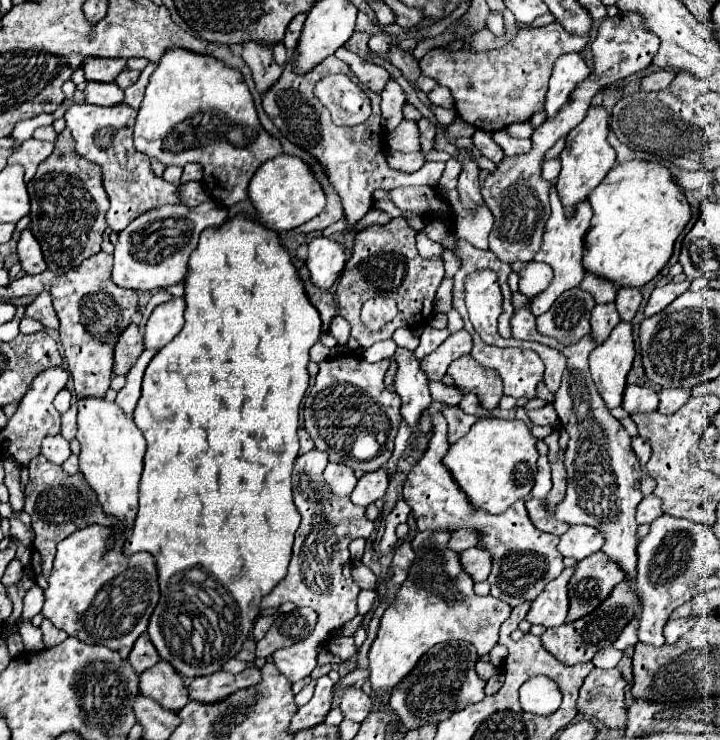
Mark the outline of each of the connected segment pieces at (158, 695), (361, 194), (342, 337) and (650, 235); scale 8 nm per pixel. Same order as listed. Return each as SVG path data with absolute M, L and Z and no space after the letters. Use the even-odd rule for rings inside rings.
M165 660L147 669L139 679L140 693L151 697L169 712L177 712L189 702L183 678Z
M293 54L289 58L281 78L263 94L263 110L269 114L269 118L281 130L283 136L287 136L293 144L309 150L325 166L331 184L335 186L337 194L343 200L345 218L349 220L351 226L359 218L363 218L367 214L367 210L373 206L371 194L375 188L394 189L405 186L439 184L445 162L425 162L421 169L413 173L389 168L389 164L385 162L385 156L381 152L383 150L383 130L379 124L379 118L381 118L381 108L379 108L381 96L379 94L369 92L373 114L363 124L359 124L359 126L335 126L333 124L329 110L317 100L313 90L321 78L325 78L329 74L337 74L337 72L347 74L351 80L359 82L359 78L353 74L353 70L343 60L339 60L335 56L327 56L321 64L313 66L305 74L295 72L295 68L293 68L295 60L297 60L297 54Z
M333 316L331 324L329 324L329 334L333 334L337 338L337 342L343 346L349 338L349 322L343 320L341 316Z
M629 160L629 162L617 164L615 168L611 168L609 174L603 178L603 182L589 194L589 202L595 214L591 218L591 228L585 236L583 266L589 272L609 278L619 288L621 286L641 288L649 280L653 280L659 274L659 270L669 262L673 254L673 244L691 218L685 192L673 180L669 168L659 162L649 162L649 160Z

